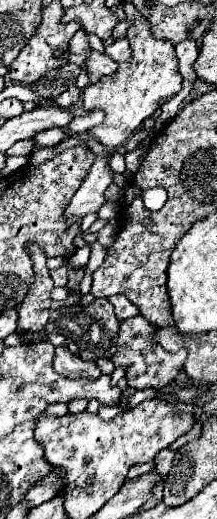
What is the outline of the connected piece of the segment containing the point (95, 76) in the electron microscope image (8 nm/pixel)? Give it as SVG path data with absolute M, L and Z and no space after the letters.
M92 51L90 57L88 57L88 63L86 63L86 69L90 73L90 83L96 83L106 75L114 75L116 69L118 69L118 63L104 53Z

